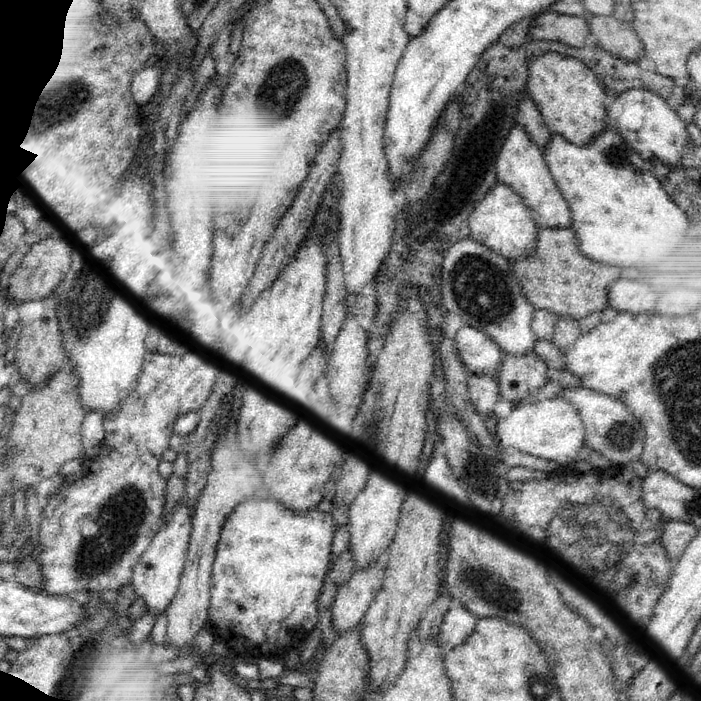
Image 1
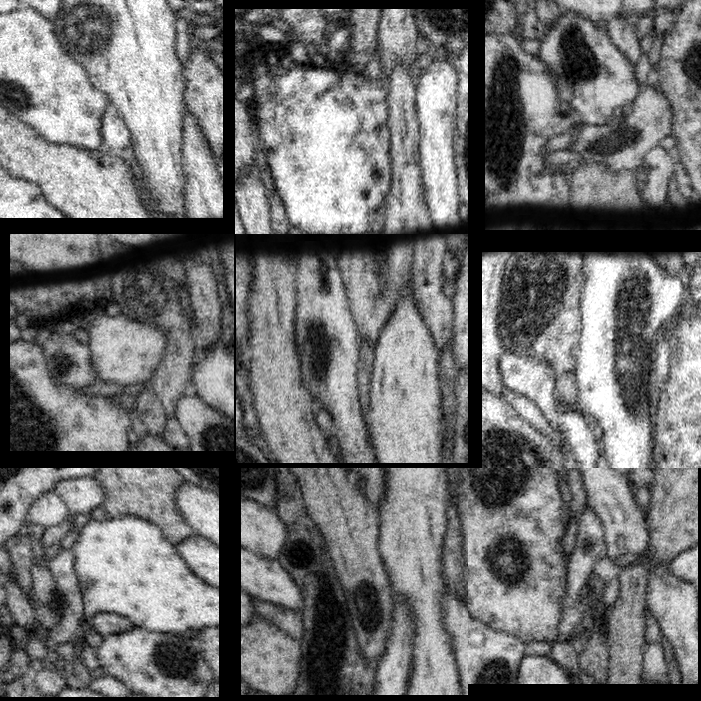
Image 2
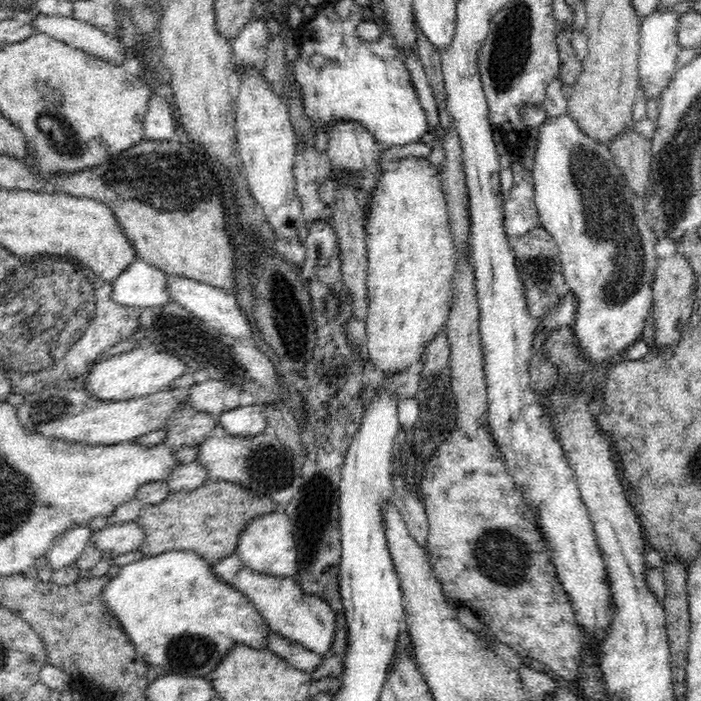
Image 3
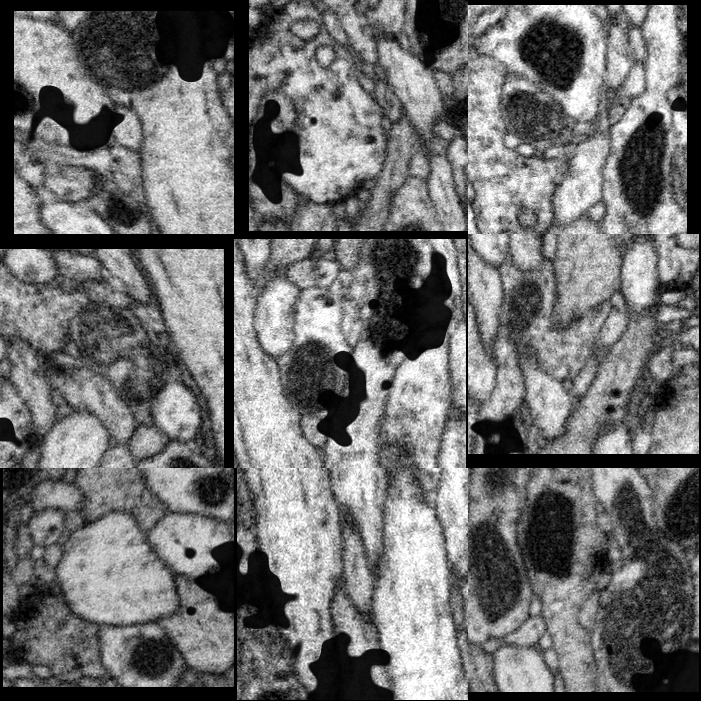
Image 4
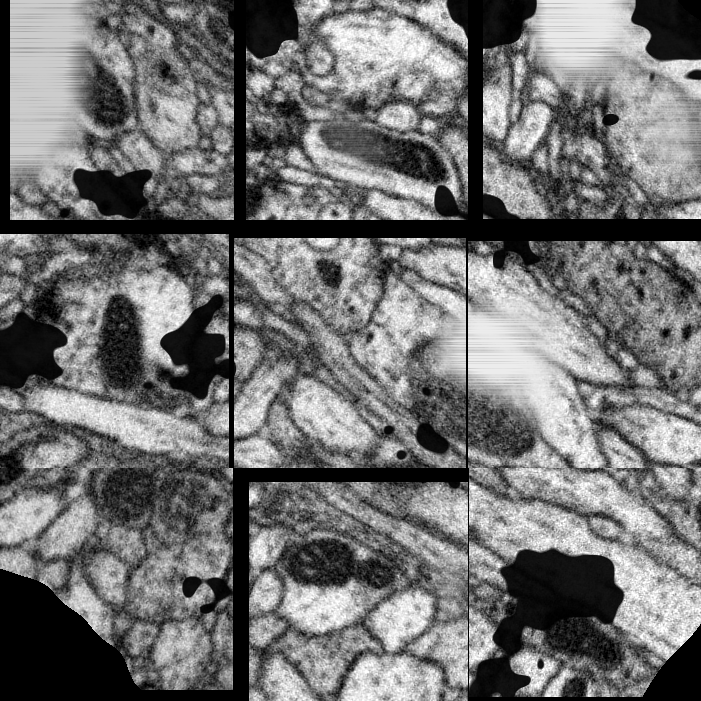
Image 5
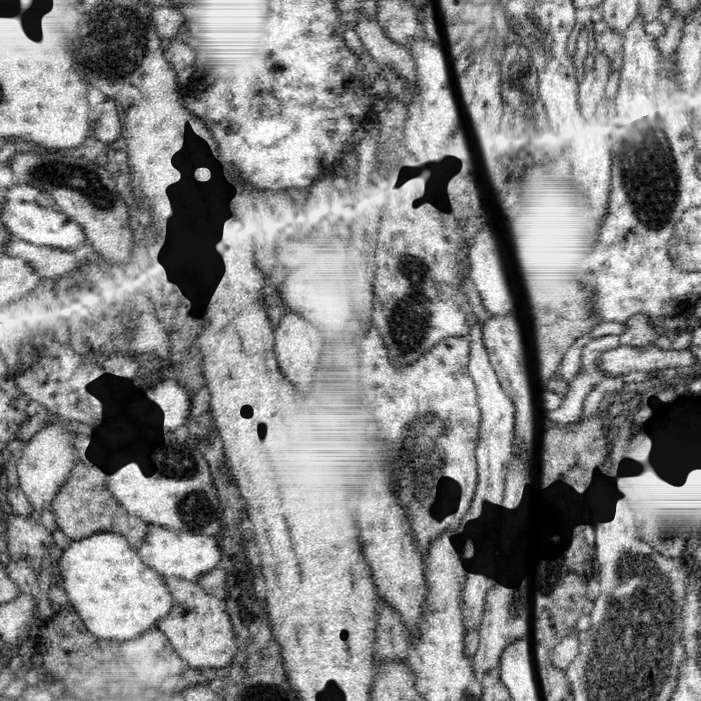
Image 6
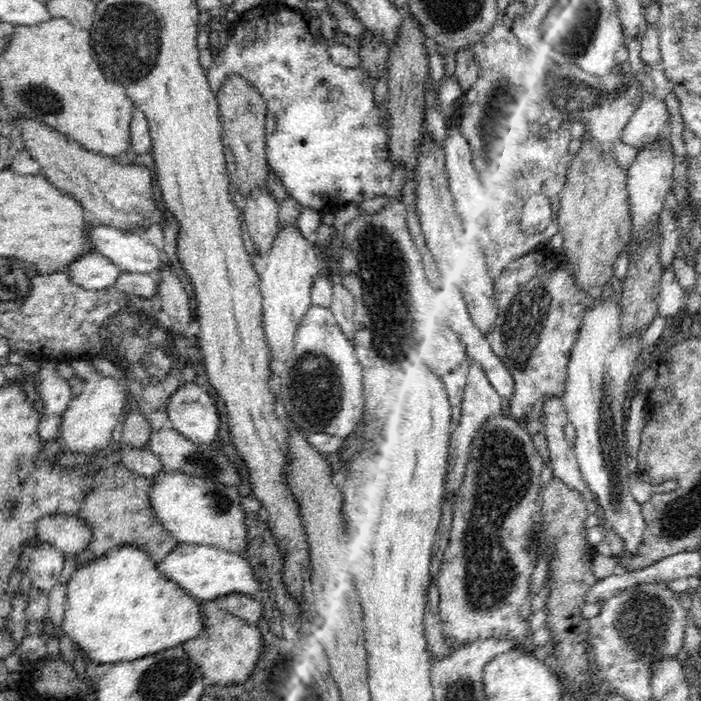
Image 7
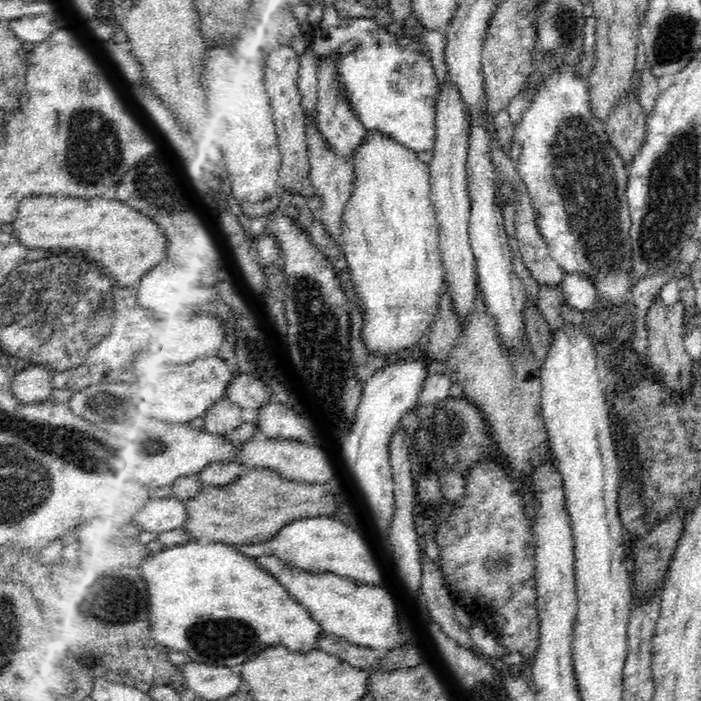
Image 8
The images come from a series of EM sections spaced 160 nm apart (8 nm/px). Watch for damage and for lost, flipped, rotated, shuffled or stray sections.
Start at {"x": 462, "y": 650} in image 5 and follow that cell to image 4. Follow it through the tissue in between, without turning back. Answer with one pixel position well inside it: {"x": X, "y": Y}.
{"x": 206, "y": 632}

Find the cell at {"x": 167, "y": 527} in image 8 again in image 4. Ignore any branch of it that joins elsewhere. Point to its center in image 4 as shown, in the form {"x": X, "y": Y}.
{"x": 47, "y": 494}

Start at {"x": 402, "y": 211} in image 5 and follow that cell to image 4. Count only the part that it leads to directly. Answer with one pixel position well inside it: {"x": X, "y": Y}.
{"x": 489, "y": 240}

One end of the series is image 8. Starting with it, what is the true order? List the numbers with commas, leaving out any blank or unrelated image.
8, 3, 1, 2, 7, 4, 6, 5

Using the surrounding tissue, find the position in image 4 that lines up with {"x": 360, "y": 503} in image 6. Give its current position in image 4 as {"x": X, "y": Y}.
{"x": 333, "y": 495}

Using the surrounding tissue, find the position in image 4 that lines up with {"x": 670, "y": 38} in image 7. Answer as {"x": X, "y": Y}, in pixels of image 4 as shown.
{"x": 662, "y": 65}

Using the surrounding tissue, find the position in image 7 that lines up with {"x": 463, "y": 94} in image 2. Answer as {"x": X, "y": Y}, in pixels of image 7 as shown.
{"x": 476, "y": 72}

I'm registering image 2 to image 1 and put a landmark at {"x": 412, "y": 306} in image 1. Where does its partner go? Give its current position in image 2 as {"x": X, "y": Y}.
{"x": 299, "y": 435}

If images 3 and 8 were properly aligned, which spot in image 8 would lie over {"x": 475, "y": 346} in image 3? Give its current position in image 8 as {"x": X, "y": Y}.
{"x": 479, "y": 356}

